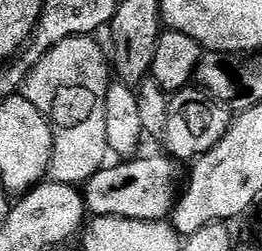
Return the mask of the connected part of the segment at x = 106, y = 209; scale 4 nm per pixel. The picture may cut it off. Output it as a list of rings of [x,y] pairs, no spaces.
[[[168,155],[161,157],[138,156],[136,159],[125,159],[121,165],[110,164],[102,167],[89,181],[84,182],[85,208],[93,217],[126,217],[136,221],[164,221],[172,214],[175,202],[179,196],[179,181],[177,185],[178,162]]]

